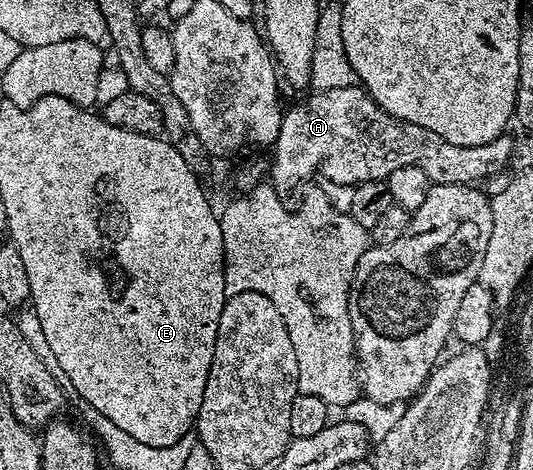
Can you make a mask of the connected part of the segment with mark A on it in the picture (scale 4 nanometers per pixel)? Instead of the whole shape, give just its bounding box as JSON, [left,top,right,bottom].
[271,84,515,195]

